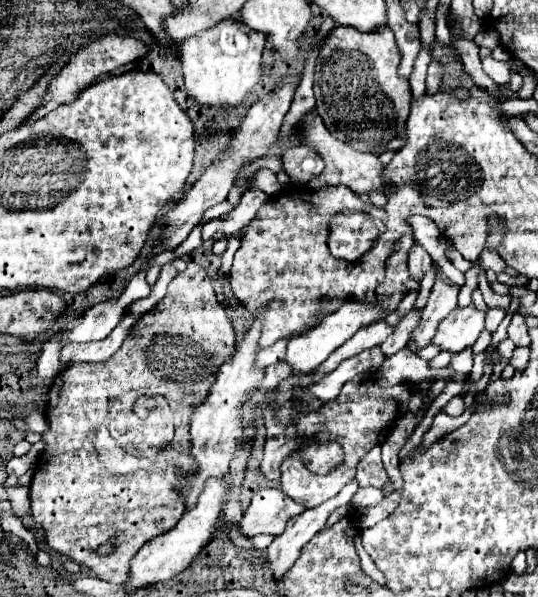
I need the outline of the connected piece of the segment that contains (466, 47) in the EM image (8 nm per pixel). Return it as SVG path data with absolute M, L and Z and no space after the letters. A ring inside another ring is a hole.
M450 34L450 40L452 40L452 48L460 54L460 60L462 60L462 64L464 64L464 70L474 78L474 82L480 84L484 90L496 94L496 96L502 100L500 88L498 88L494 82L490 82L490 78L486 78L486 74L484 74L484 70L482 70L480 56L478 56L478 50L480 50L478 44L476 44L474 40L460 38L460 36L456 36L456 34Z

